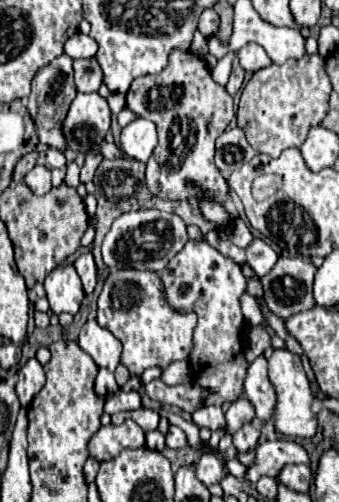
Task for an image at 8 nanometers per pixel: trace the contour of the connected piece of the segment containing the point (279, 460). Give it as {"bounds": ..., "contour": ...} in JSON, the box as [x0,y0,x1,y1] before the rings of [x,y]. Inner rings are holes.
{"bounds":[246,440,308,482],"contour":[[[294,440],[264,442],[256,448],[256,460],[246,470],[246,480],[256,482],[260,476],[276,476],[286,464],[308,464],[308,452]]]}

